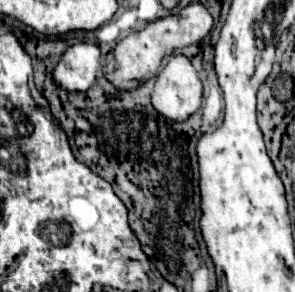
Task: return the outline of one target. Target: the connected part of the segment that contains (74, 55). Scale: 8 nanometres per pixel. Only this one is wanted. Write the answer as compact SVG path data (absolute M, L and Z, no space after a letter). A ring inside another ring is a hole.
M85 42L75 44L67 48L63 56L53 70L53 80L57 86L61 86L67 92L85 92L91 84L95 84L101 60L99 48L95 44L85 44ZM65 64L67 64L67 76L65 76ZM84 82L87 84L85 88Z

